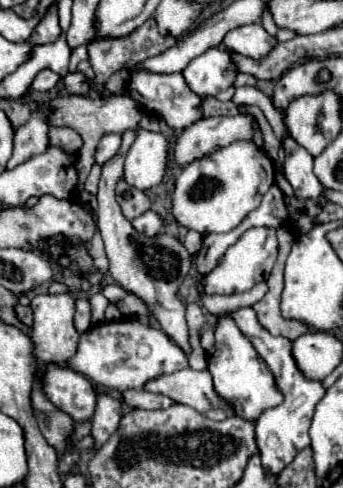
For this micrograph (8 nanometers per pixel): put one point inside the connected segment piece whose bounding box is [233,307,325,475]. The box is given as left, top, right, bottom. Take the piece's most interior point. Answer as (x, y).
(281, 432)

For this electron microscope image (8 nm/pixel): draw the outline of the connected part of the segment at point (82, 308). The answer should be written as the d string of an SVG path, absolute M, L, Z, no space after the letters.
M77 299L77 313L75 313L75 329L83 333L91 325L91 303L89 299Z

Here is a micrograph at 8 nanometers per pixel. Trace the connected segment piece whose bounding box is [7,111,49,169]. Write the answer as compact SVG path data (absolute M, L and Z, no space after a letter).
M33 111L27 125L15 131L13 135L13 155L7 163L7 169L13 169L21 163L25 163L29 157L35 157L37 153L43 153L49 147L47 139L49 125L43 119L41 111Z

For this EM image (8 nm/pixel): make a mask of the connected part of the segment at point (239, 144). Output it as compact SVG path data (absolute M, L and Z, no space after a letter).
M233 141L215 153L183 167L175 181L173 215L179 225L201 235L227 233L251 213L275 181L275 165L253 141Z

